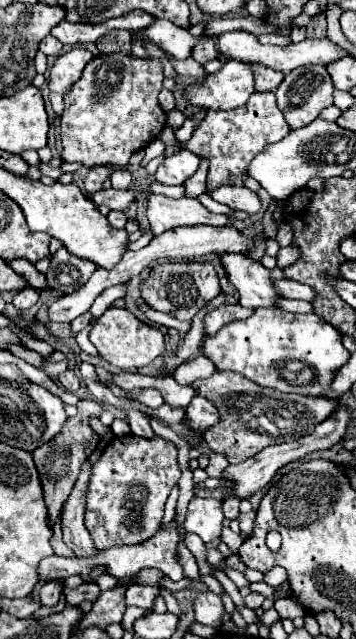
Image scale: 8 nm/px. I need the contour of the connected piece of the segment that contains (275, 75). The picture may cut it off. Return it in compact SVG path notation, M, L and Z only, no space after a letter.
M253 65L253 75L255 75L255 89L257 91L275 91L279 83L283 81L283 73L269 69L265 65Z

